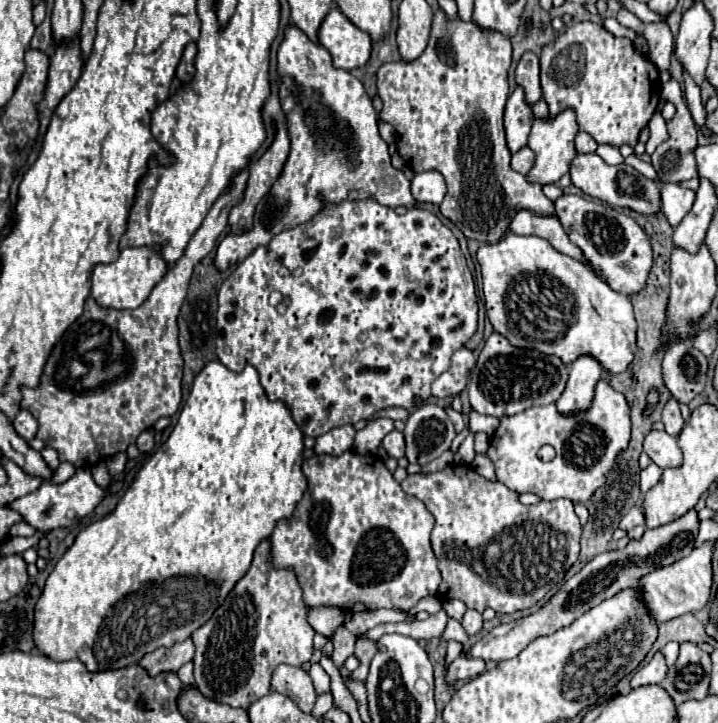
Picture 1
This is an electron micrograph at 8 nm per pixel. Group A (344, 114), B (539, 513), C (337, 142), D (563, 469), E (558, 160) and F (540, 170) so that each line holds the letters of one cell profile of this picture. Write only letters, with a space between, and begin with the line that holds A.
A C
B
D
E F

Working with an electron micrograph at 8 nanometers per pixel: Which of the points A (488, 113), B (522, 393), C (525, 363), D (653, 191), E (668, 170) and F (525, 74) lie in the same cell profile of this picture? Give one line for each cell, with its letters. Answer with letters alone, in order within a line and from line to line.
A
B C
D
E
F

